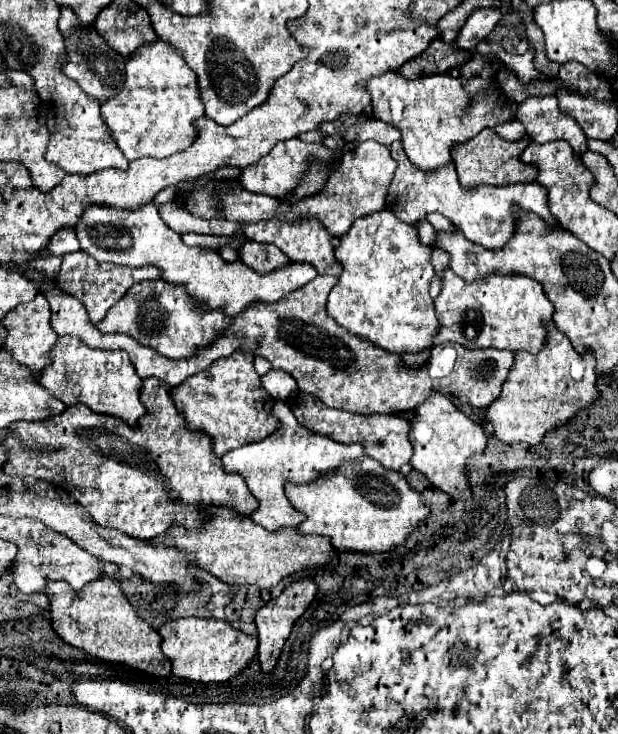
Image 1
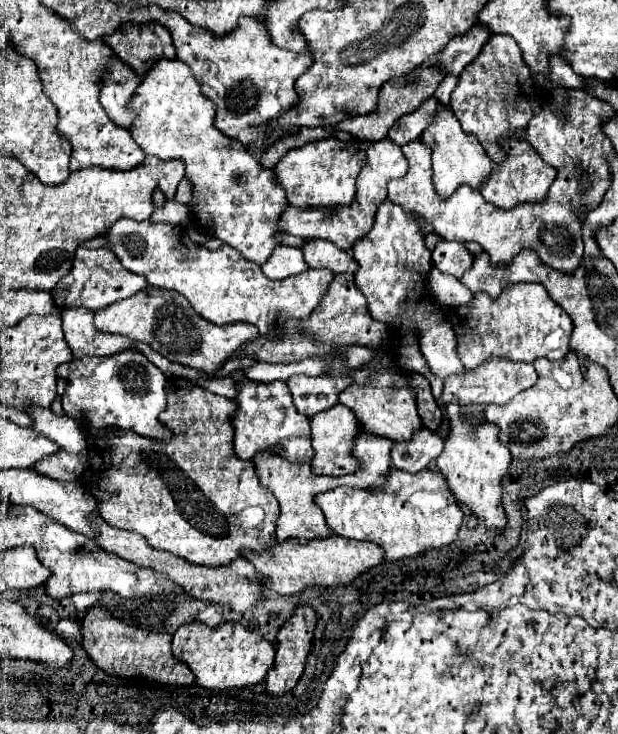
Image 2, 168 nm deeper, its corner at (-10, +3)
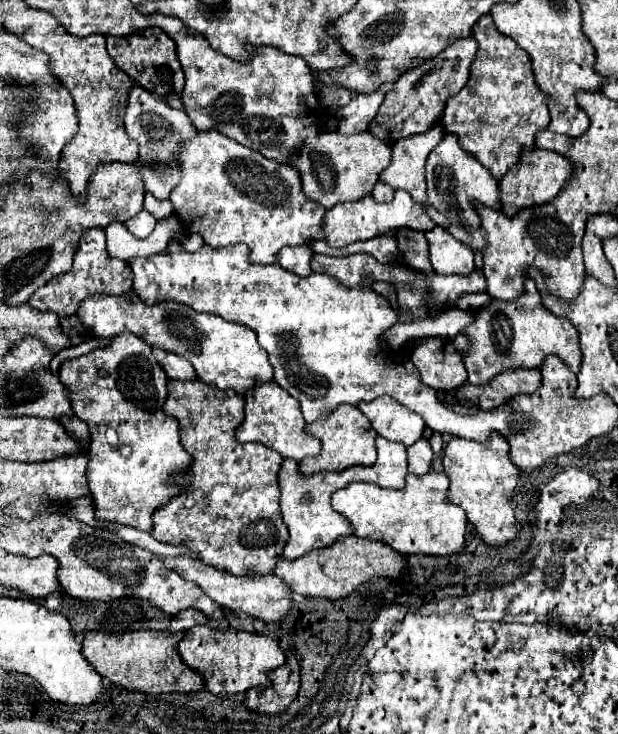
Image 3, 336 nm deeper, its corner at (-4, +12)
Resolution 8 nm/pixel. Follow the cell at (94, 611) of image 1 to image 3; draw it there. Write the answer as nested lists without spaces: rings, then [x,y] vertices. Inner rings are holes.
[[[140,630],[130,632],[128,636],[108,636],[106,632],[86,632],[82,654],[86,662],[108,682],[122,686],[132,692],[144,694],[198,694],[204,692],[204,676],[188,668],[180,654],[178,642],[184,638],[184,632],[152,632]]]

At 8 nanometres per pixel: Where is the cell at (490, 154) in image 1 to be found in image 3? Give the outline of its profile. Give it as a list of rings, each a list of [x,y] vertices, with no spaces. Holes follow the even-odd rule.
[[[534,148],[532,152],[526,150],[522,154],[520,164],[512,166],[506,176],[500,180],[500,192],[502,192],[502,212],[506,216],[514,216],[516,212],[520,212],[522,208],[534,208],[534,206],[542,206],[550,200],[554,200],[558,196],[558,192],[562,188],[566,188],[566,184],[570,182],[574,168],[572,162],[568,158],[564,158],[558,152],[550,152],[550,150],[540,150]]]

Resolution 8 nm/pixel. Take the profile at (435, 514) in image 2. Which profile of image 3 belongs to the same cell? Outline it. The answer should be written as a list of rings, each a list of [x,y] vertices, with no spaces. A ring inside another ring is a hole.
[[[434,470],[422,478],[408,474],[402,490],[354,482],[332,494],[332,506],[350,520],[358,538],[384,542],[400,554],[450,556],[462,552],[466,546],[468,518],[460,506],[448,500],[448,484],[448,476]]]

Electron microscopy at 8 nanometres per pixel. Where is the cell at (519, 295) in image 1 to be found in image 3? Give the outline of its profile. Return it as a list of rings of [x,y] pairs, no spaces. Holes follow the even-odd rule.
[[[532,278],[526,280],[526,292],[520,298],[512,302],[492,300],[490,306],[476,310],[476,322],[464,328],[464,332],[472,340],[472,352],[464,356],[464,366],[468,370],[468,382],[474,386],[488,384],[504,370],[540,368],[544,358],[550,354],[562,358],[574,374],[580,372],[582,352],[576,328],[572,328],[568,320],[554,316],[542,304],[542,296]]]

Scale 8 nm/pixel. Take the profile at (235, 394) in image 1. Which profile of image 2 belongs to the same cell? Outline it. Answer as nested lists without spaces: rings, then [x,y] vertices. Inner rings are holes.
[[[236,369],[232,373],[234,383],[238,385],[238,393],[234,397],[236,411],[232,413],[232,425],[234,425],[234,453],[240,459],[252,459],[254,453],[274,449],[276,445],[284,447],[284,457],[288,461],[302,461],[308,463],[314,455],[310,445],[310,425],[308,419],[302,417],[294,403],[292,395],[288,391],[288,385],[282,381],[272,383],[258,383],[252,379],[246,379],[242,369]]]

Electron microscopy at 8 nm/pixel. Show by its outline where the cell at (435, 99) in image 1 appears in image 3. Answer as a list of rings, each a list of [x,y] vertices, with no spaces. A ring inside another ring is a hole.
[[[444,134],[444,140],[430,152],[426,160],[426,186],[430,206],[436,208],[440,214],[444,214],[450,222],[448,232],[474,252],[484,252],[486,250],[484,230],[480,226],[480,216],[474,208],[474,202],[500,210],[498,180],[492,178],[488,168],[484,168],[478,160],[472,160],[468,152],[460,148],[456,136]]]

